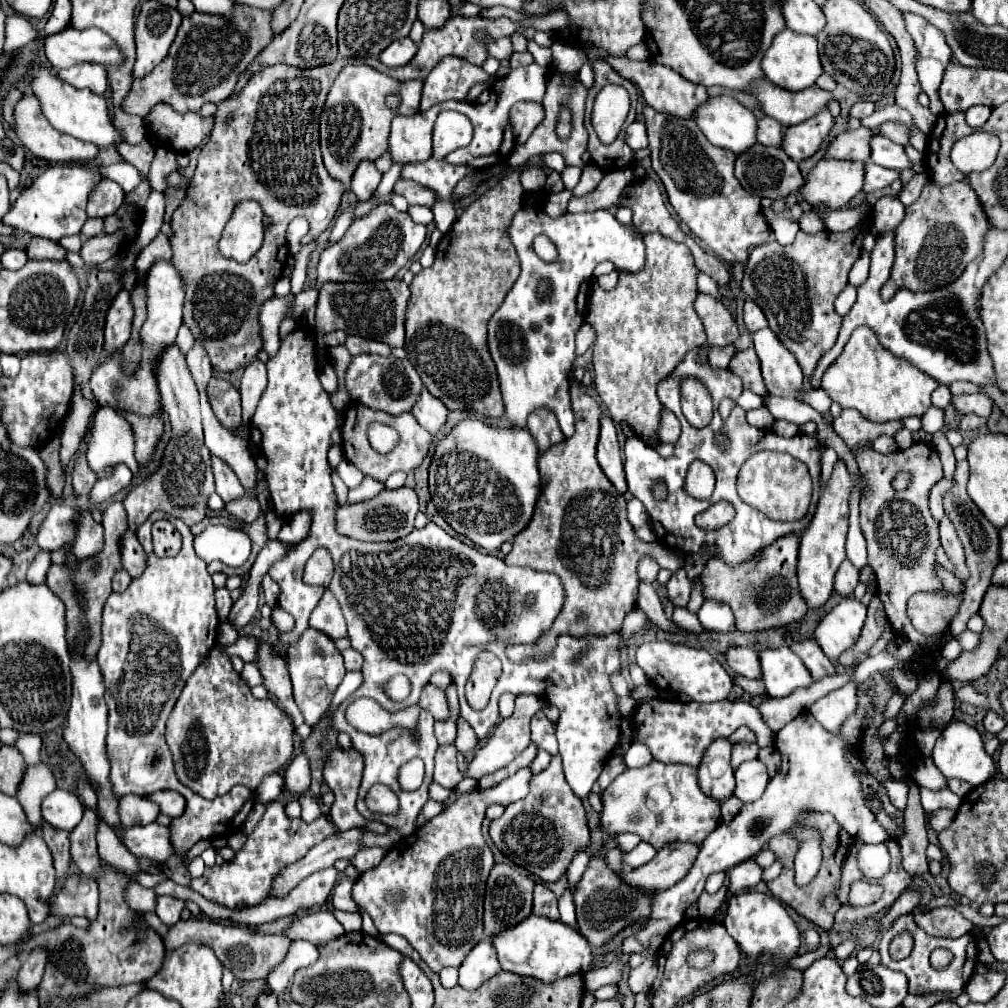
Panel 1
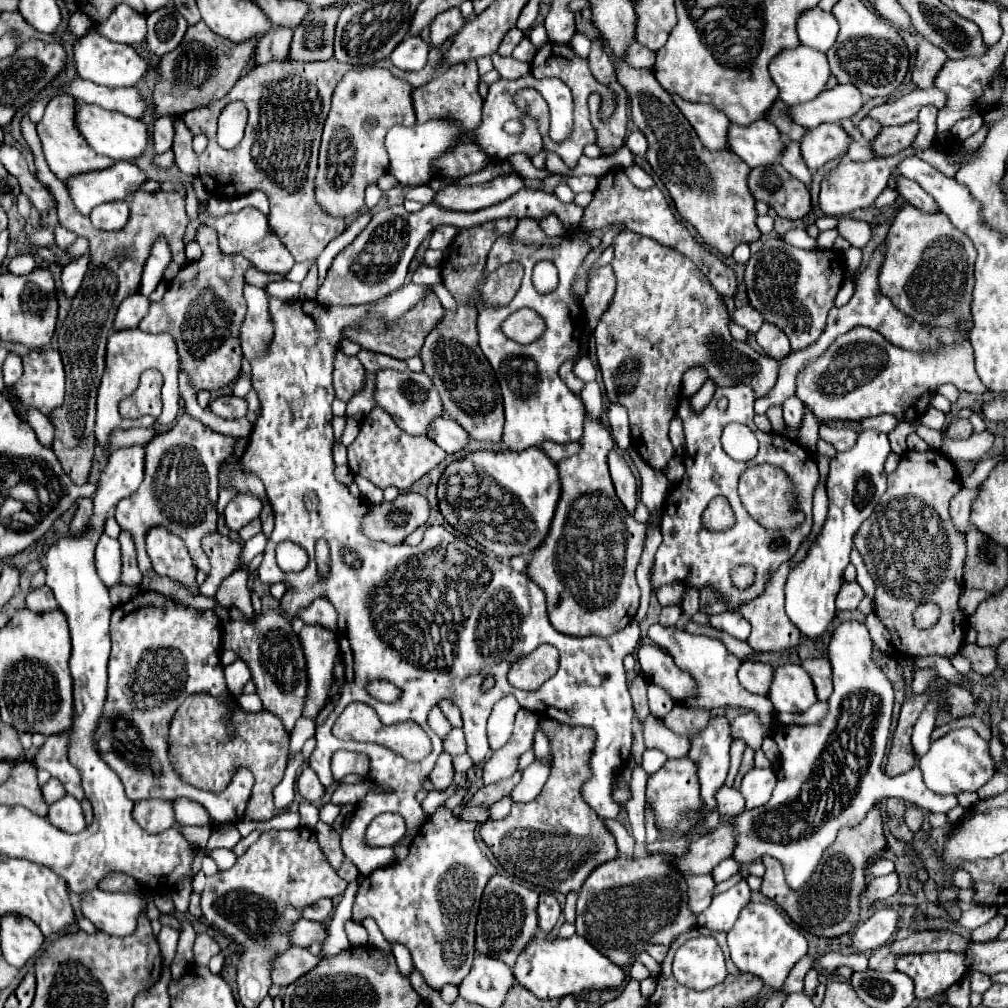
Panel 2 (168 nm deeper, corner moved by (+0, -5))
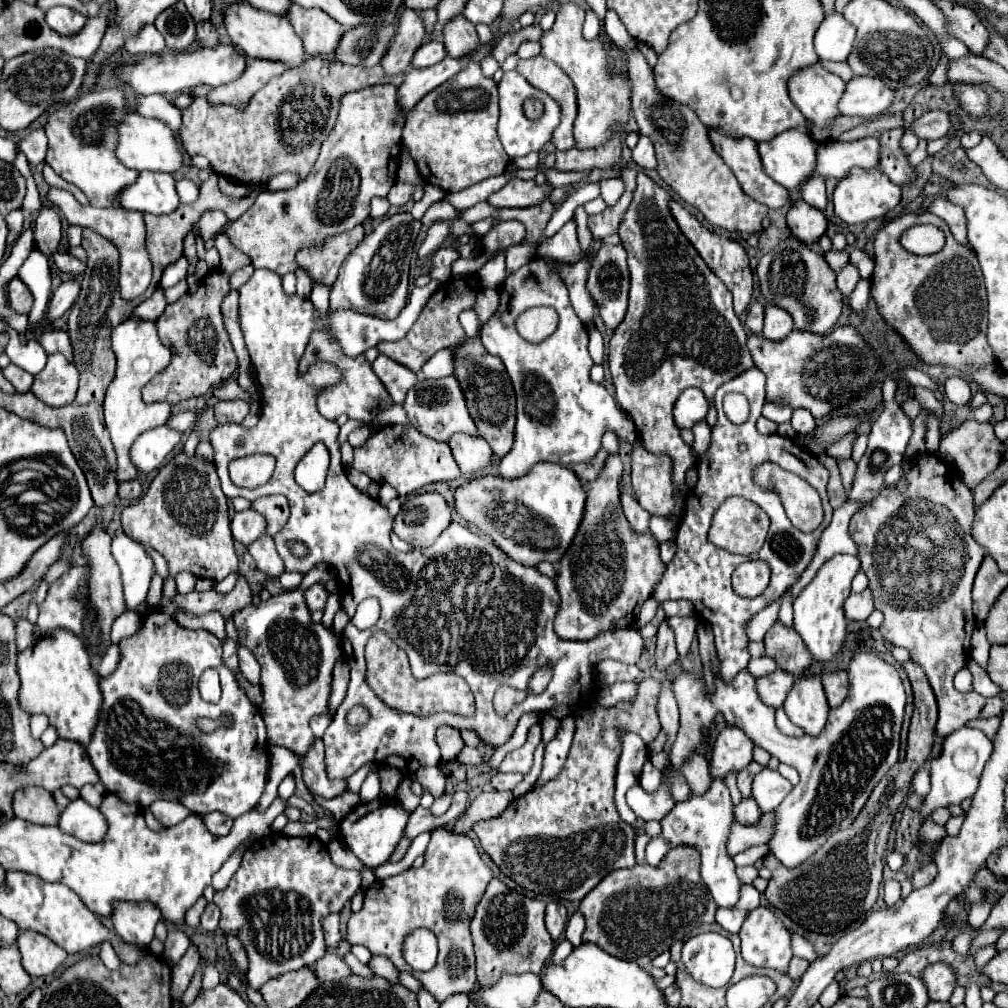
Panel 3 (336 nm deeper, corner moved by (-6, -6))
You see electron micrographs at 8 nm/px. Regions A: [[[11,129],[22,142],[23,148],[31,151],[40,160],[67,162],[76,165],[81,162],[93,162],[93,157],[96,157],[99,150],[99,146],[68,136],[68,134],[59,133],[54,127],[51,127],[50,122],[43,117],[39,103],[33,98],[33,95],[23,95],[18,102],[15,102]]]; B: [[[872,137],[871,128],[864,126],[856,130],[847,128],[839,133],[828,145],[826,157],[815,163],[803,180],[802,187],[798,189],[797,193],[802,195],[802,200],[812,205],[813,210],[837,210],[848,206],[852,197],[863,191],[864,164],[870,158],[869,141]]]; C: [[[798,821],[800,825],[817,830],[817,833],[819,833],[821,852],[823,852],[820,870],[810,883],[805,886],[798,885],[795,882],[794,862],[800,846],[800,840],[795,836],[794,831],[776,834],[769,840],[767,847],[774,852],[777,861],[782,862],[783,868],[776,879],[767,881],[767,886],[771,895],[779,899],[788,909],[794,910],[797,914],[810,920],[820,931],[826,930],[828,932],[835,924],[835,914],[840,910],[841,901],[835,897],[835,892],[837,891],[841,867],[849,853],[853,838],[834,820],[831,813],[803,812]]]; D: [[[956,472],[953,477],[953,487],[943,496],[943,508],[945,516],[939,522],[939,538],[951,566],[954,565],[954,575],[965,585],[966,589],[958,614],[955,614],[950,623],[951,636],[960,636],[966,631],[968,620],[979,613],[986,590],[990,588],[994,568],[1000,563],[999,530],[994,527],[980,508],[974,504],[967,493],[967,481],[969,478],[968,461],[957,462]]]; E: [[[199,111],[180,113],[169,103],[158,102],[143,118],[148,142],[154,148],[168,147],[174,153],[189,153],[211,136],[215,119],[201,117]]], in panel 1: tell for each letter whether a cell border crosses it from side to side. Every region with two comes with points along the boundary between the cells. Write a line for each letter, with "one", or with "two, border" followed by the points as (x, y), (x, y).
A: one
B: two, border (824, 158), (844, 159), (864, 162)
C: one
D: two, border (945, 515), (951, 522), (963, 547), (965, 562), (969, 572), (965, 584)
E: one

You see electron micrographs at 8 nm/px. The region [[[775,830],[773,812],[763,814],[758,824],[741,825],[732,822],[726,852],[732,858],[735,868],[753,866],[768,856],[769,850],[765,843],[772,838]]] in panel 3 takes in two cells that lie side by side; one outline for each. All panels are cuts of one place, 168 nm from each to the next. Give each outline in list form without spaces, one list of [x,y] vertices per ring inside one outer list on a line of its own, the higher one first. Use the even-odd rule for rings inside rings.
[[[773,812],[763,814],[758,824],[741,825],[732,822],[726,852],[730,858],[752,846],[763,845],[772,838],[775,830],[775,815]]]
[[[763,844],[759,846],[752,846],[749,849],[741,851],[738,855],[732,857],[735,868],[742,866],[753,866],[754,863],[762,861],[764,857],[768,856],[768,847]]]

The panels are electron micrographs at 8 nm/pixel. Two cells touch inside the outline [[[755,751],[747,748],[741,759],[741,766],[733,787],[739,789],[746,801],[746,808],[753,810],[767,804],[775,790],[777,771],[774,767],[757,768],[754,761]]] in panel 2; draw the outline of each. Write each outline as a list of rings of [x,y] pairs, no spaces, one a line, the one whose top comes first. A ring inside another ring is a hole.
[[[747,747],[746,749],[744,749],[744,754],[742,755],[741,759],[741,766],[735,778],[733,787],[740,789],[740,785],[742,783],[742,779],[744,779],[744,775],[746,775],[749,770],[752,770],[752,768],[755,768],[754,754],[754,750]]]
[[[774,767],[752,768],[744,775],[740,785],[740,793],[746,801],[746,808],[753,810],[767,804],[775,790],[777,771]]]

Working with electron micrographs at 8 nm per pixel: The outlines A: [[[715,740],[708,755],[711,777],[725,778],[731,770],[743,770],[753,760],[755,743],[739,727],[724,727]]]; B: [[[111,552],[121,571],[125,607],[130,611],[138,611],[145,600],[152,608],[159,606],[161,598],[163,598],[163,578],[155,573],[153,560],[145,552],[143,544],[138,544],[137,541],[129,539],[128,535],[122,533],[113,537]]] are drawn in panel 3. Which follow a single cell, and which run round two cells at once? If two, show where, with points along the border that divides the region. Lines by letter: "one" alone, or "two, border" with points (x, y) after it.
A: one
B: two, border (155, 573), (150, 577), (150, 585), (147, 588), (145, 599)

